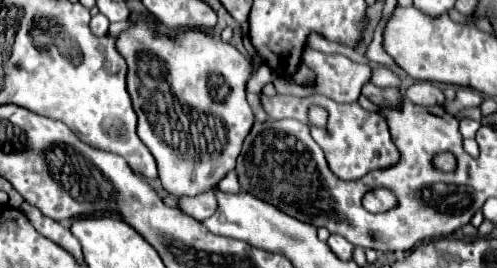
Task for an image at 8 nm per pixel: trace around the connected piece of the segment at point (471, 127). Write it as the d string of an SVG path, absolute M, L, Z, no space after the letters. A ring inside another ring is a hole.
M461 120L459 122L459 130L461 130L461 134L463 134L463 138L475 138L475 132L479 130L479 122L475 122L475 120Z

